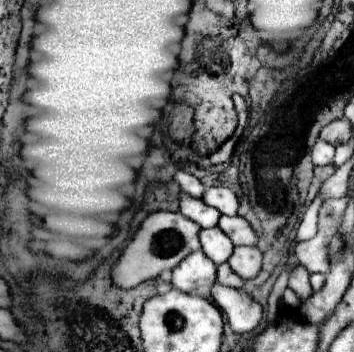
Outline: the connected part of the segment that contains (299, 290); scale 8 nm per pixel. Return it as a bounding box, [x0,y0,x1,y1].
[288,265,312,303]

